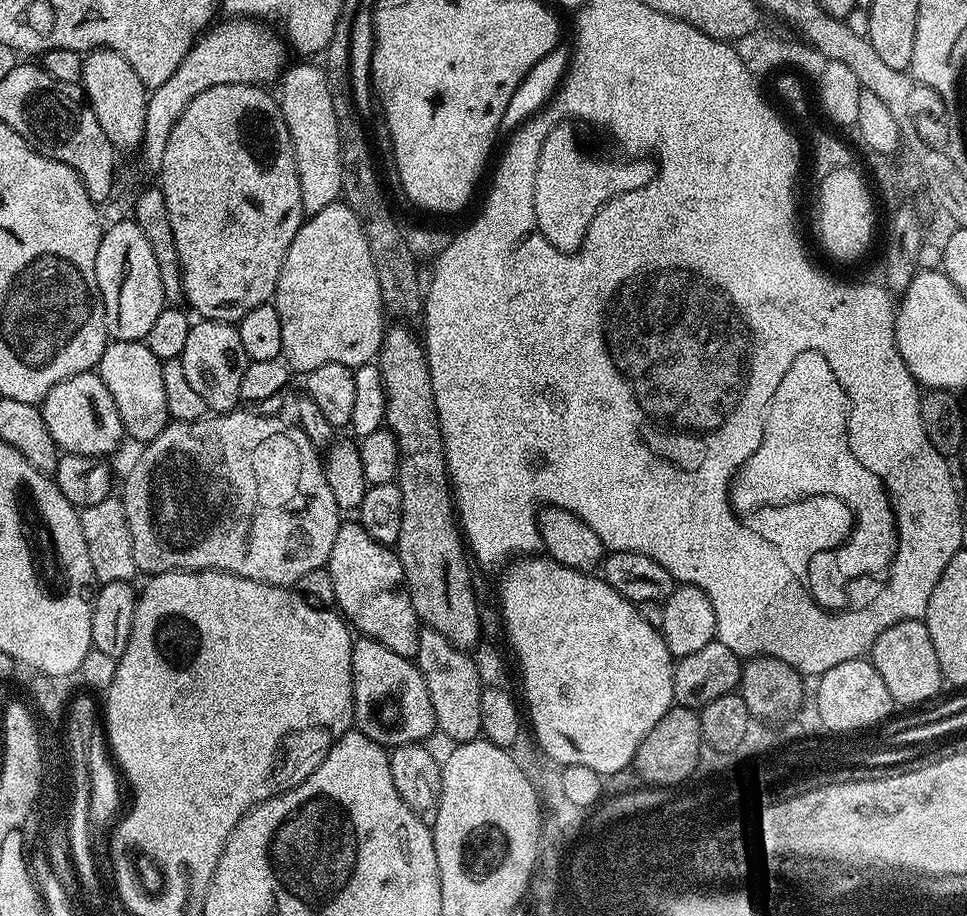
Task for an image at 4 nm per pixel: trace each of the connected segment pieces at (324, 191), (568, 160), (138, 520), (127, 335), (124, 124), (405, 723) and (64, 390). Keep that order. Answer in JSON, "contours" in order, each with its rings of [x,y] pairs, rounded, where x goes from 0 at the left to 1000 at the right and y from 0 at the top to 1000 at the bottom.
{"contours":[[[[327,68],[310,69],[314,70],[306,70],[303,74],[301,71],[289,84],[287,112],[302,152],[312,225],[315,233],[322,234],[353,217],[356,187],[352,176],[350,133],[345,133],[345,116],[341,111],[341,94],[337,94],[335,75]]],[[[584,133],[567,143],[565,155],[560,155],[560,168],[556,168],[556,190],[552,190],[552,234],[554,235],[554,247],[558,257],[567,261],[567,266],[576,271],[578,275],[599,275],[605,270],[604,261],[608,254],[608,248],[612,241],[622,235],[623,228],[633,219],[637,214],[647,212],[651,207],[660,207],[668,203],[676,193],[678,193],[679,180],[670,172],[644,172],[645,175],[632,175],[629,170],[611,170],[608,166],[600,163],[600,157],[596,154],[596,148],[592,145],[593,136]]],[[[252,448],[248,450],[230,450],[210,454],[201,461],[183,459],[175,461],[163,474],[163,478],[152,481],[148,486],[149,495],[141,502],[141,508],[132,515],[128,524],[126,545],[130,557],[130,570],[134,574],[134,592],[139,598],[139,614],[142,626],[164,627],[168,624],[237,624],[240,629],[249,629],[255,633],[266,633],[272,638],[289,638],[291,640],[309,639],[310,632],[321,622],[336,619],[341,609],[341,599],[345,596],[345,587],[354,571],[354,556],[345,548],[345,538],[341,535],[341,526],[337,526],[337,517],[332,495],[321,483],[321,478],[305,462],[297,463],[285,454],[268,454],[268,449]]],[[[129,238],[107,250],[99,283],[99,302],[113,368],[116,371],[152,372],[172,329],[168,303],[163,303],[163,286],[155,274],[155,264],[151,264],[151,255],[143,251],[140,240]]],[[[100,52],[86,62],[83,71],[83,92],[91,114],[97,120],[97,129],[101,129],[101,138],[105,138],[105,146],[114,151],[117,162],[144,163],[145,152],[149,150],[151,116],[155,100],[149,95],[147,85],[139,81],[139,72],[134,72],[130,63],[113,52]]],[[[380,697],[369,698],[364,705],[364,771],[366,790],[370,798],[380,803],[395,802],[393,800],[397,797],[397,790],[389,778],[389,772],[404,760],[414,767],[415,788],[407,801],[402,803],[402,813],[438,810],[446,799],[452,798],[449,771],[445,771],[441,745],[429,724],[421,716],[407,714],[407,710],[399,710],[395,701]]],[[[98,405],[60,417],[60,421],[56,421],[43,438],[43,449],[48,469],[52,469],[52,478],[56,478],[63,495],[111,499],[112,493],[118,492],[124,479],[127,481],[130,476],[122,443],[118,443],[114,426],[110,426],[105,413]]]]}

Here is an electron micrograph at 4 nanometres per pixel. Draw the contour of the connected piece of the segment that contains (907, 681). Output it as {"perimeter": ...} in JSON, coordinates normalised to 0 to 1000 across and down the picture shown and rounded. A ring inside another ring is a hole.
{"perimeter":[[[954,676],[934,677],[908,692],[900,719],[928,770],[956,769],[974,748],[970,714],[966,714],[966,701],[962,701],[962,688],[958,688]]]}

